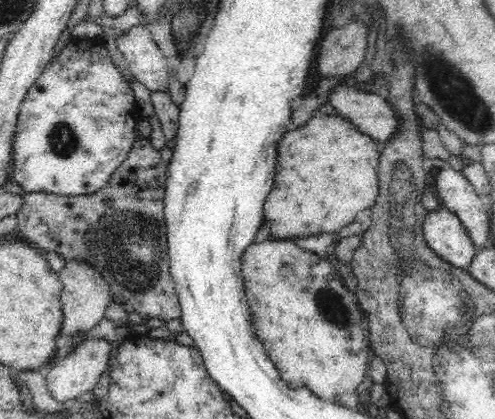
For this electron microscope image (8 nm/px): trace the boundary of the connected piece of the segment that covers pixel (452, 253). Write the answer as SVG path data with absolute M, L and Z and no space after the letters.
M446 208L429 211L422 228L426 245L457 269L466 269L477 253L460 219Z

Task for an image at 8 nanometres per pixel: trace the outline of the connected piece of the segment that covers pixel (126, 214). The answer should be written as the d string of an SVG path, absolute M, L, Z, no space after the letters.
M139 138L131 158L124 161L111 176L108 184L93 192L78 196L64 194L25 193L22 206L17 212L17 229L28 244L39 251L62 254L66 260L84 261L102 275L108 283L111 295L121 296L130 302L138 315L157 318L161 321L174 320L180 316L178 297L170 272L166 254L166 222L164 222L164 188L167 164L162 161L160 151L155 149L149 138Z

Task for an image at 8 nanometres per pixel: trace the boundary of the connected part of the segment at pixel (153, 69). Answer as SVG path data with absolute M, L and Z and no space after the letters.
M134 26L115 41L136 81L151 92L168 90L170 69L146 27Z

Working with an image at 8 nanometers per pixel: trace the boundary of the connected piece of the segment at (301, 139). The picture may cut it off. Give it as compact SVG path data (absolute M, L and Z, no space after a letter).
M329 109L327 117L312 117L305 125L287 130L276 144L273 187L263 204L260 227L268 227L268 238L332 236L352 224L358 213L372 208L379 192L377 146L356 125Z

